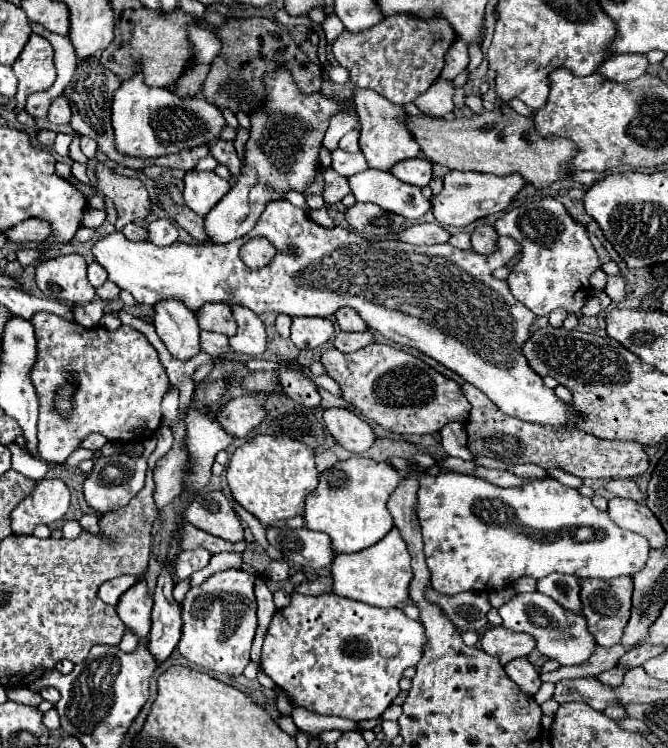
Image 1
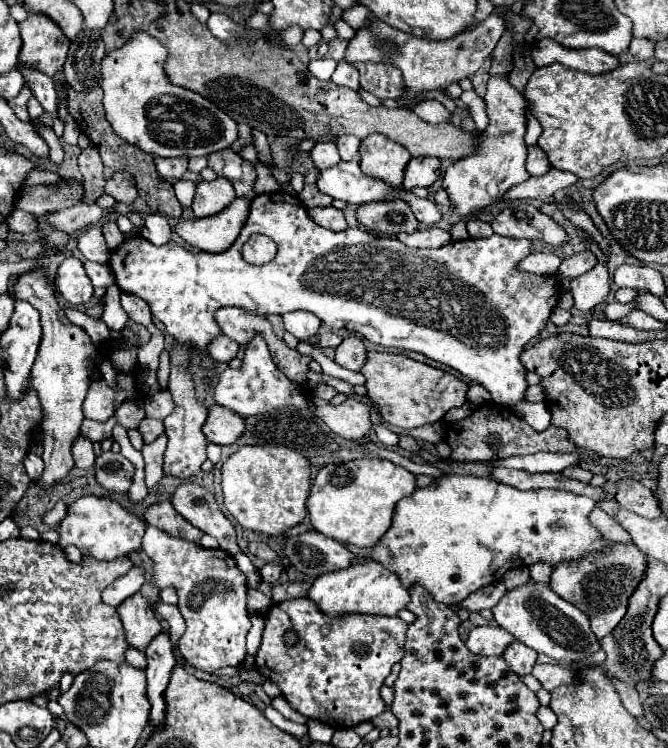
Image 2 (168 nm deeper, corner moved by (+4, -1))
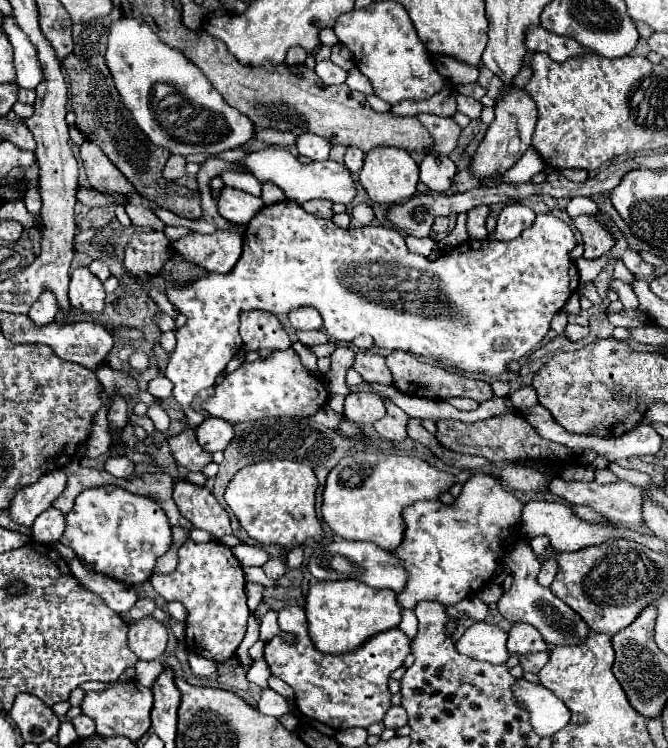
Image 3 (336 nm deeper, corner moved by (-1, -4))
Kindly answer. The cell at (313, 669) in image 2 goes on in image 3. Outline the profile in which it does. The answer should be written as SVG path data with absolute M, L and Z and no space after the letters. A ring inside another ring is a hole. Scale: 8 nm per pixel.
M284 606L278 610L278 624L282 632L296 632L298 642L296 646L288 646L280 636L274 636L266 644L266 662L272 670L272 676L292 686L296 694L296 708L304 716L334 730L346 730L354 726L368 728L384 718L392 696L388 692L390 674L400 668L404 658L410 654L410 638L400 628L378 632L378 636L366 640L362 648L346 652L346 656L322 656L322 652L314 652L314 644L310 644L304 608Z

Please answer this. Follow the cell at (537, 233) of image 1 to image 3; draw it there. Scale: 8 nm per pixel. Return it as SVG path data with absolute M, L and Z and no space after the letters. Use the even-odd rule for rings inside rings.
M524 204L504 206L498 216L498 224L496 224L492 238L494 240L514 240L518 234L522 234L522 230L526 230L526 226L534 224L534 220L536 220L536 214Z

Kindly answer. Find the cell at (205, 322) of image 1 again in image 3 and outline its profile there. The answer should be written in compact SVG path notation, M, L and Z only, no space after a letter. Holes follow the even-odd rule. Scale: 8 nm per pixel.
M262 310L242 312L240 336L244 342L242 348L246 352L260 350L260 348L268 348L268 350L292 348L292 342L288 338L288 334L284 332L282 324L278 322L278 318L270 312L262 312Z

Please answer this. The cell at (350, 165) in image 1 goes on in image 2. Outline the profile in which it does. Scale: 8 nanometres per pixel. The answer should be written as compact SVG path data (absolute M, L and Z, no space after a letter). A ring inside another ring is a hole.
M319 141L313 145L313 149L309 151L309 157L313 159L317 169L325 169L325 165L335 165L335 161L339 161L339 153L333 141Z

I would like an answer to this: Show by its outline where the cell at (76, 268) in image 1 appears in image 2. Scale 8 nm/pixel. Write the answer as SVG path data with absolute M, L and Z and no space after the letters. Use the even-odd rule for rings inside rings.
M67 257L59 265L55 275L55 287L73 307L87 303L93 297L93 285L83 269L83 263L75 257Z

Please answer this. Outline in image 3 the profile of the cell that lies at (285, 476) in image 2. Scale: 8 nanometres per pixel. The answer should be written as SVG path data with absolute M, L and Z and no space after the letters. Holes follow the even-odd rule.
M268 460L244 466L228 484L224 500L240 526L258 544L282 544L292 550L308 538L320 540L322 528L314 508L318 480L310 466L292 460Z

